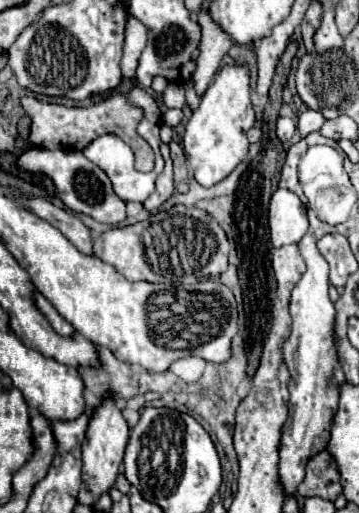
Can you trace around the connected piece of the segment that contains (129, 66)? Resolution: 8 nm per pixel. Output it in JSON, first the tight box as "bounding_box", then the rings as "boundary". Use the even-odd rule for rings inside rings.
{"bounding_box":[121,17,147,79],"boundary":[[[127,17],[127,29],[125,29],[125,45],[123,45],[123,59],[121,59],[121,71],[123,77],[133,79],[135,69],[139,63],[139,57],[143,53],[143,47],[147,43],[147,29],[143,23],[139,23],[135,17]]]}

